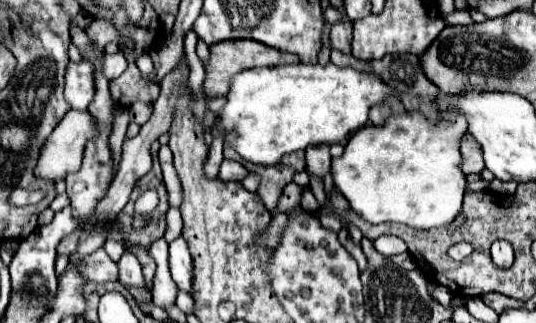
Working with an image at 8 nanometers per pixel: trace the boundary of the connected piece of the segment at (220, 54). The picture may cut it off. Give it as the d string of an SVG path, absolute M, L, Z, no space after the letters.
M232 39L232 41L220 41L210 45L210 59L204 65L206 71L206 79L204 79L204 95L206 97L222 97L228 93L230 89L230 79L232 75L244 71L244 69L252 69L252 67L274 67L274 65L284 65L284 63L298 63L298 57L292 53L284 53L272 47L266 47L258 41L252 39Z

